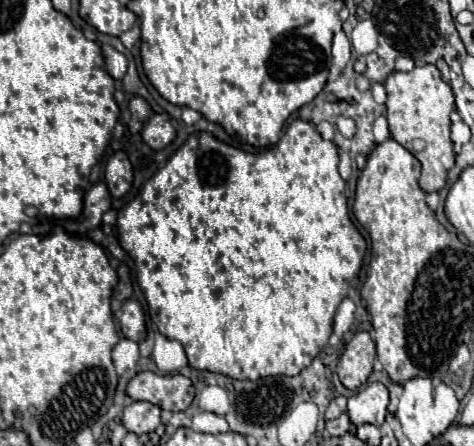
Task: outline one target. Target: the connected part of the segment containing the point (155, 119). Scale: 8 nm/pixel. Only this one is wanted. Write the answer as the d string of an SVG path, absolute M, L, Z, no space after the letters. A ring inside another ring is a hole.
M166 112L154 114L142 130L142 138L144 142L152 148L152 150L162 150L164 146L168 146L174 138L176 138L176 130L172 126L172 118Z

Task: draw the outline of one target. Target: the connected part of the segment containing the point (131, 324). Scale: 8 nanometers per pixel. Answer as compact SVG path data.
M126 300L122 304L122 310L118 314L118 322L120 322L120 330L126 338L130 338L134 342L142 342L146 338L144 312L136 300Z

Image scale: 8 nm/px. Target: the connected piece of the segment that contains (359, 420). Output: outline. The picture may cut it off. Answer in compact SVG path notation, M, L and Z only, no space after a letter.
M372 382L348 398L346 412L350 416L350 422L356 426L362 424L380 426L386 416L386 406L388 406L386 386L380 382Z

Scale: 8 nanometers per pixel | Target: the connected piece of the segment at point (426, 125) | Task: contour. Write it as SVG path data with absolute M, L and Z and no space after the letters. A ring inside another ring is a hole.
M432 64L414 68L412 72L392 72L384 86L388 92L386 118L392 138L420 160L420 188L424 192L442 190L448 180L448 170L454 166L454 150L450 140L450 112L454 110L452 88L442 80L440 70Z

